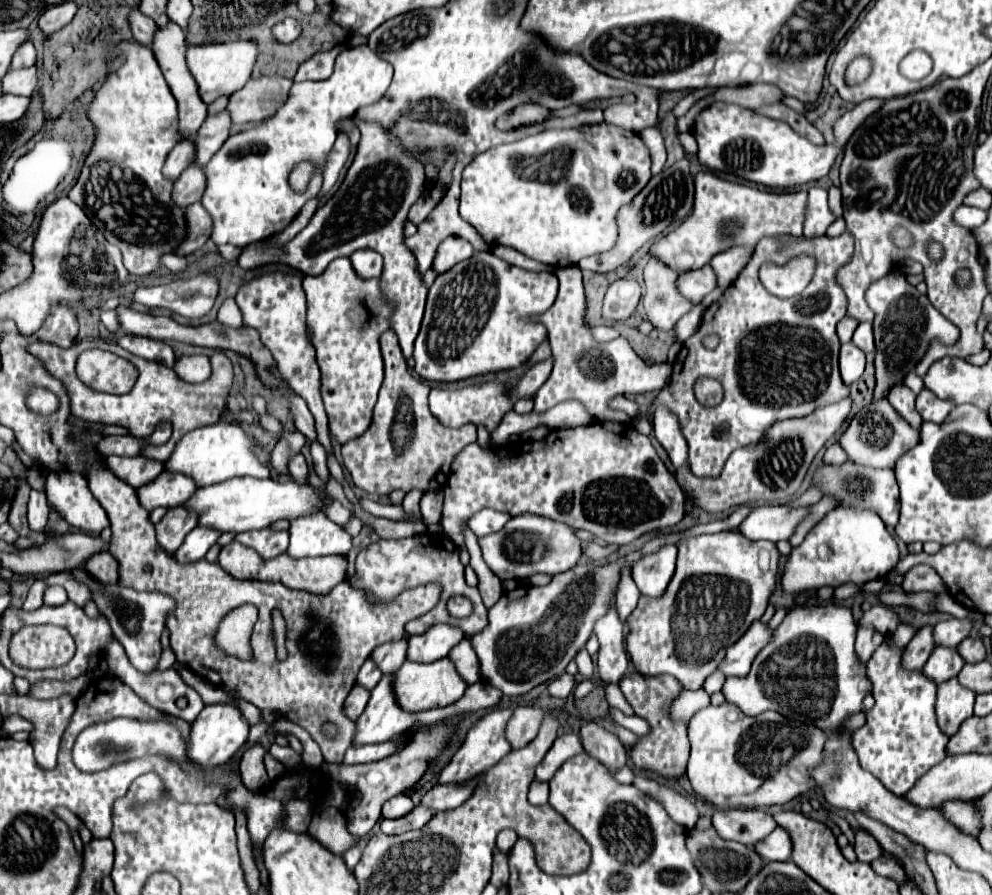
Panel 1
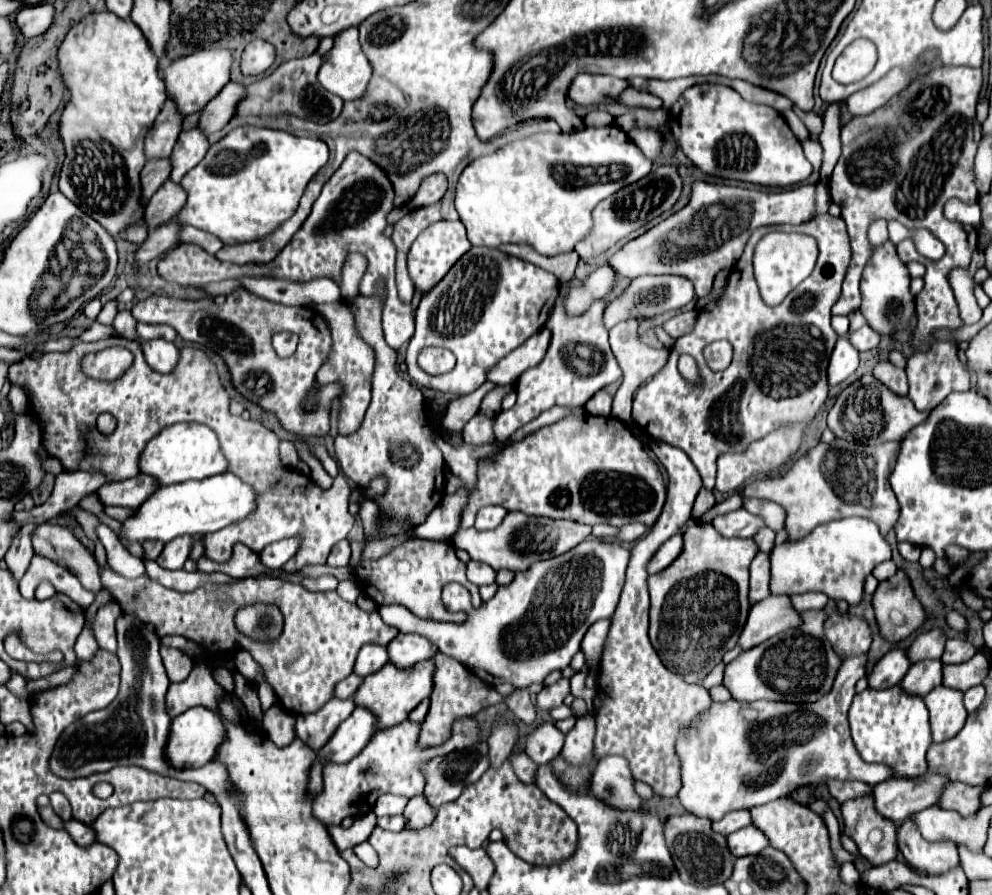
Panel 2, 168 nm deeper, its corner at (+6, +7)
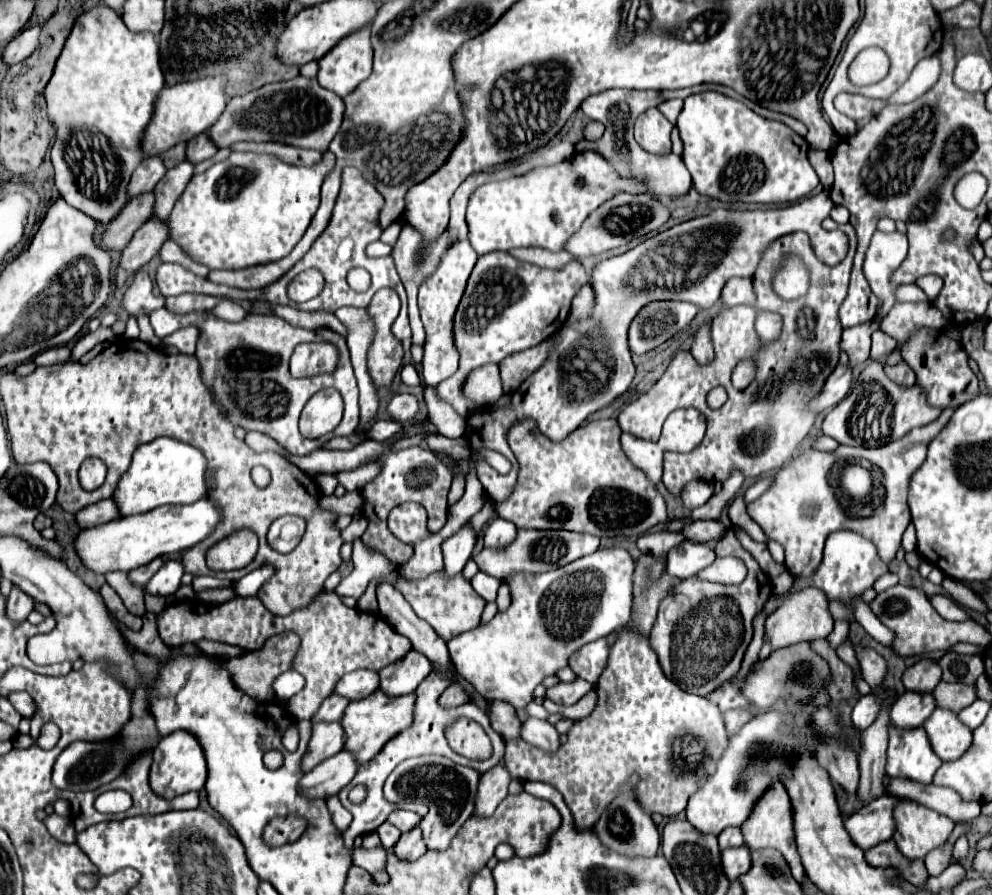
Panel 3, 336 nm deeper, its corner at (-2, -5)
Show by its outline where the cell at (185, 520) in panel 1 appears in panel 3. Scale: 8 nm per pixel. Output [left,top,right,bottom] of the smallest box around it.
[128,559,164,585]

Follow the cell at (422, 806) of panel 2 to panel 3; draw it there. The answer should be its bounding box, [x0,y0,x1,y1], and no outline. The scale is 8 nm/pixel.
[392,827,426,861]

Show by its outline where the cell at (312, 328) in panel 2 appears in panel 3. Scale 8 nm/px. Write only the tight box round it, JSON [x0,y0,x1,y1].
[150,309,358,455]

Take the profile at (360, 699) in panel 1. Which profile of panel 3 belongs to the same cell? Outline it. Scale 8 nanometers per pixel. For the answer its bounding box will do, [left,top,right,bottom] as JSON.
[300,723,344,771]

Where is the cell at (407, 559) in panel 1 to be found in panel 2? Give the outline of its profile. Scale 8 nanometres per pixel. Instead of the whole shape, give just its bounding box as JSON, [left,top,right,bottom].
[354,539,480,623]

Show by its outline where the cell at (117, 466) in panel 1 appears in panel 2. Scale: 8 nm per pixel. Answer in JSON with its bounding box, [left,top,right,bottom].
[14,471,108,527]

